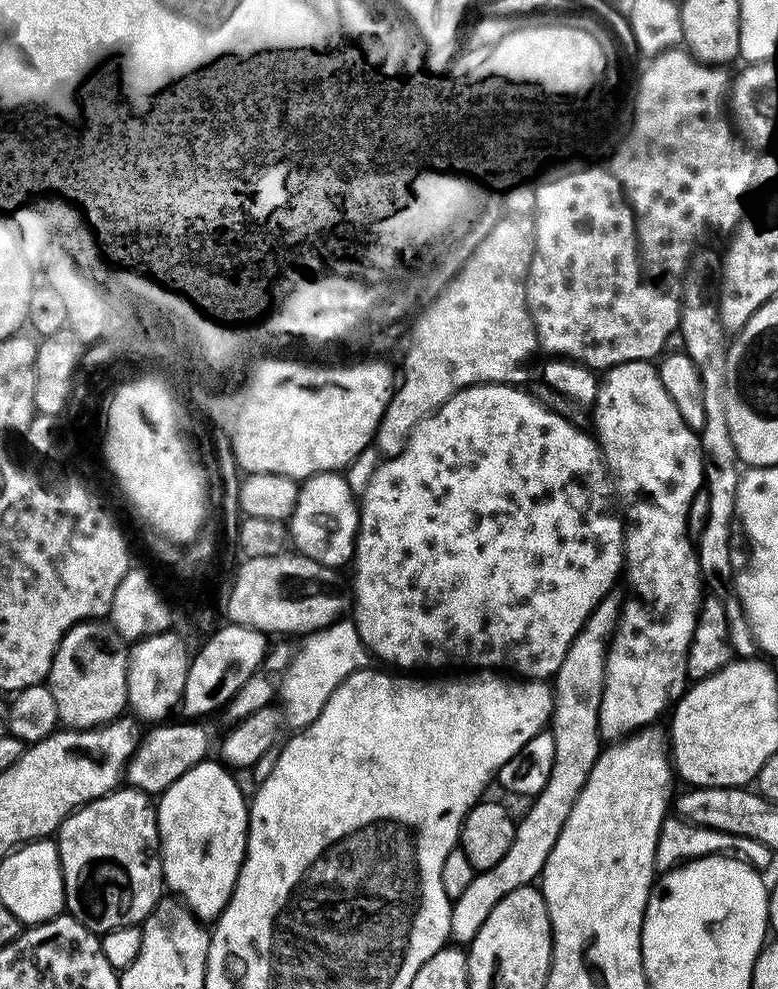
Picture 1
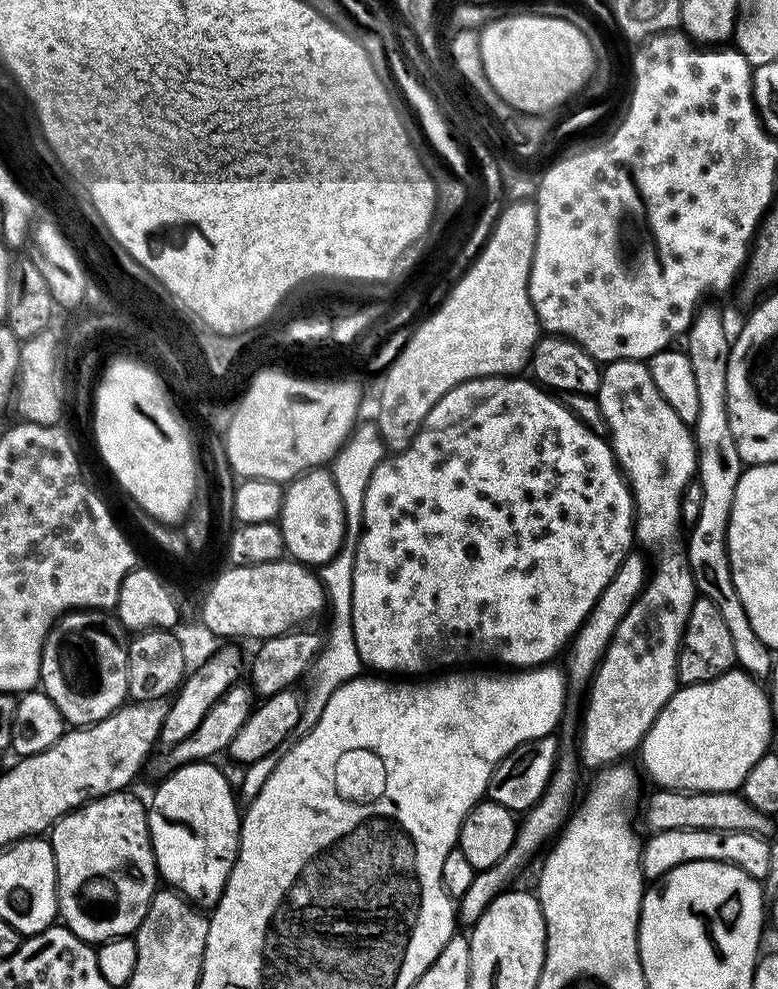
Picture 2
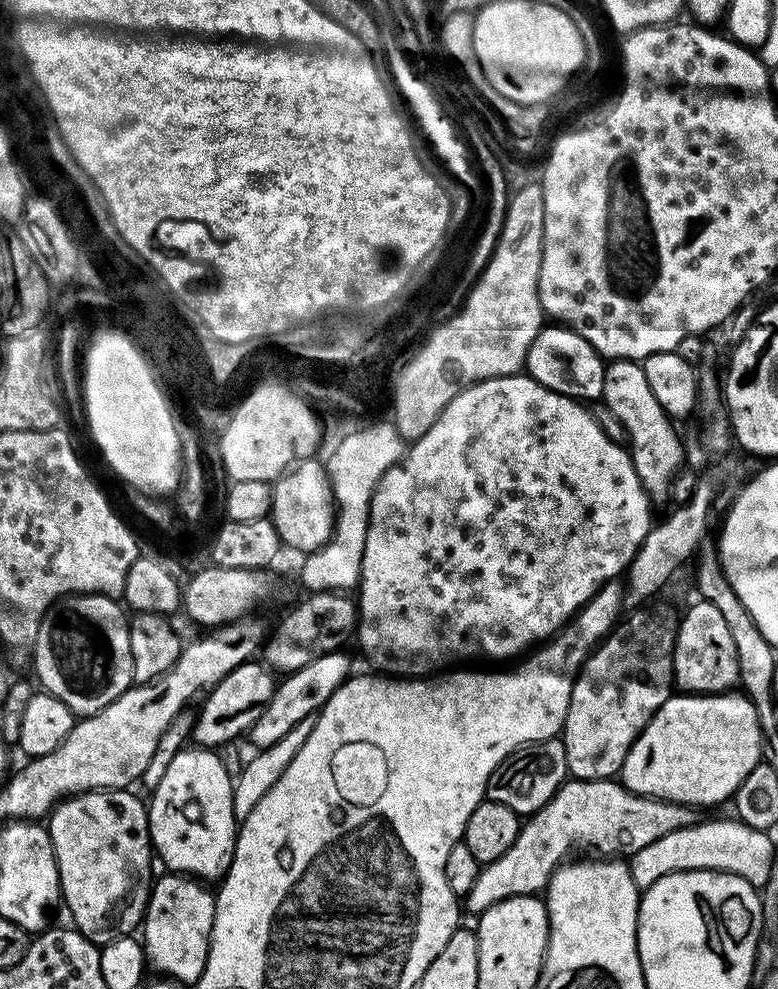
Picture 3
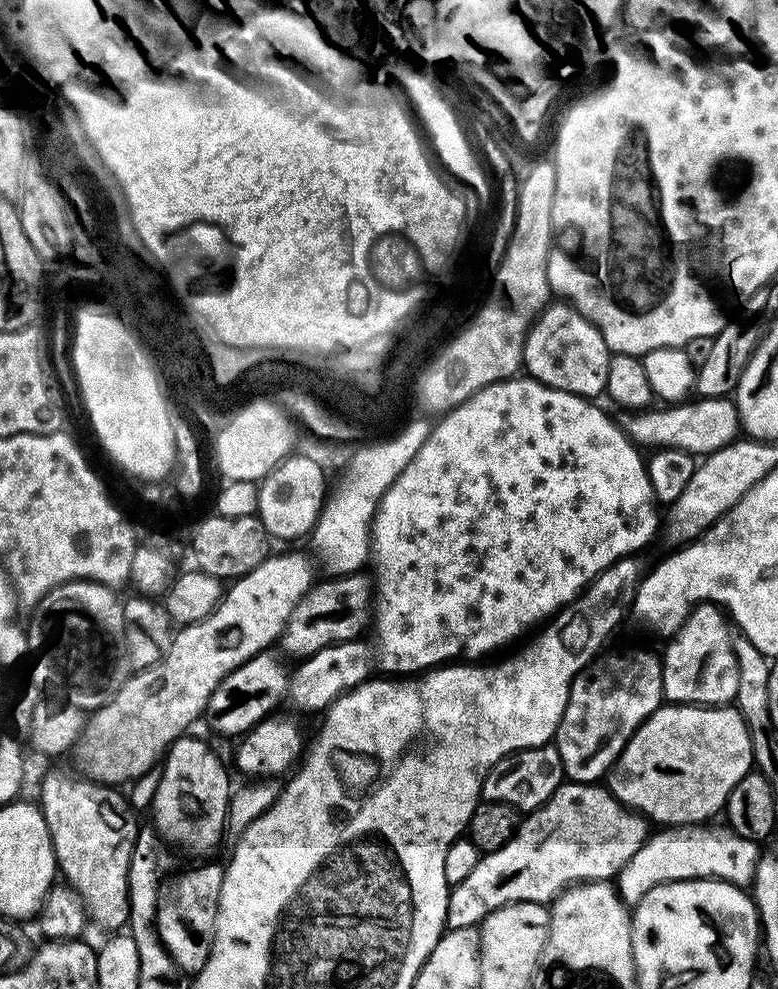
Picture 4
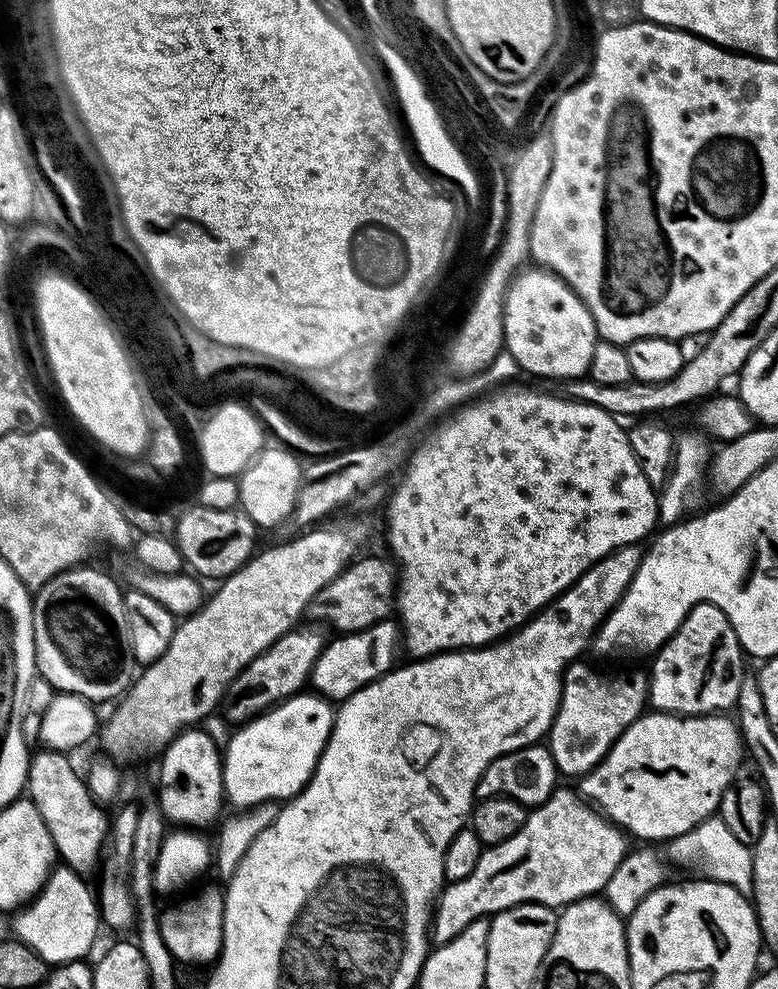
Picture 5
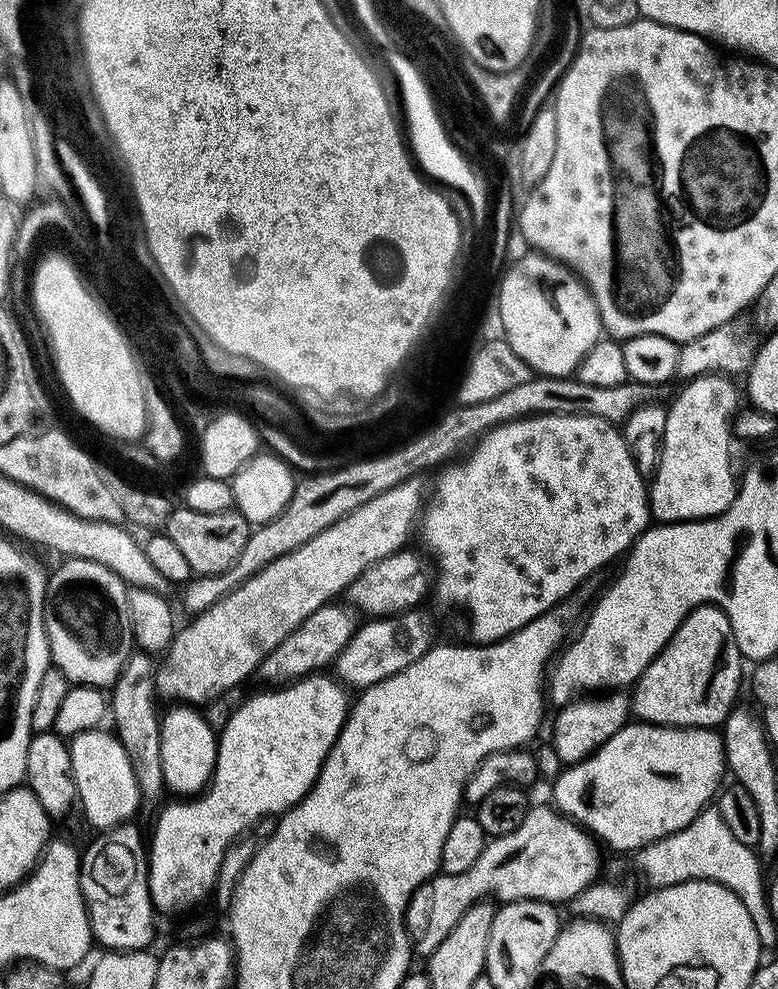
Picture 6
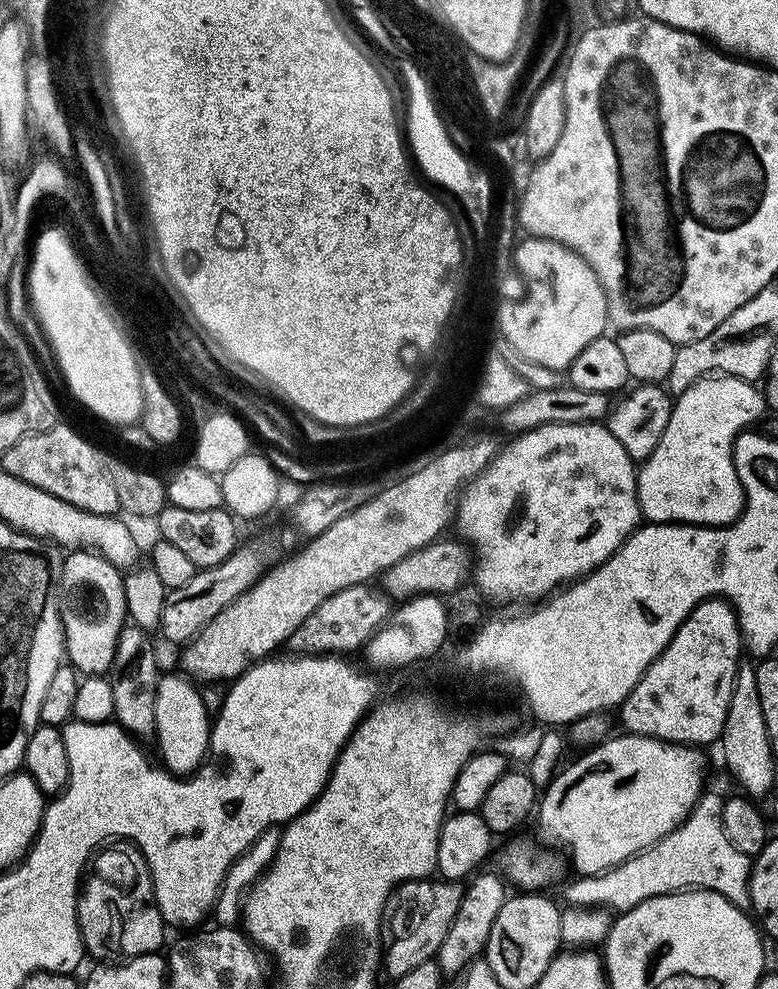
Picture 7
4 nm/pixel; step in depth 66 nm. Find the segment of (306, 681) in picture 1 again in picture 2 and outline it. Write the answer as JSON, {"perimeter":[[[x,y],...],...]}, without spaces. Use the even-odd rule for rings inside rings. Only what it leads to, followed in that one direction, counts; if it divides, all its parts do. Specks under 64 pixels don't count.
{"perimeter":[[[349,544],[346,548],[346,554],[342,558],[332,560],[325,564],[319,571],[319,578],[324,586],[327,597],[329,598],[332,610],[332,622],[330,630],[326,632],[326,639],[323,641],[320,649],[320,655],[314,661],[314,671],[312,676],[312,689],[303,697],[303,708],[301,717],[298,718],[297,725],[294,726],[291,735],[299,738],[305,736],[310,730],[314,730],[314,726],[318,722],[318,718],[322,718],[322,710],[326,706],[326,702],[334,694],[334,690],[338,690],[348,680],[357,679],[361,675],[362,665],[360,655],[358,654],[358,646],[354,642],[354,630],[352,624],[352,580],[353,580],[353,548]]]}

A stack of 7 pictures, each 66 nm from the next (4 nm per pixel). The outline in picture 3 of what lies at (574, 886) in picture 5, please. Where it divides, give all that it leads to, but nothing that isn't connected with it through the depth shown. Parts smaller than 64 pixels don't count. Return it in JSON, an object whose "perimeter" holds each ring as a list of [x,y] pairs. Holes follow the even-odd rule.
{"perimeter":[[[569,778],[560,785],[560,789],[546,802],[544,807],[533,812],[523,821],[520,833],[515,842],[492,864],[485,864],[480,869],[480,877],[469,890],[466,903],[473,914],[479,914],[494,906],[499,900],[505,900],[511,896],[530,896],[540,894],[548,887],[548,881],[552,879],[552,873],[569,859],[572,851],[584,854],[589,848],[589,853],[599,854],[604,858],[612,858],[619,854],[624,858],[631,858],[638,850],[650,846],[650,842],[658,842],[666,834],[674,830],[689,828],[697,823],[698,812],[686,804],[671,804],[669,800],[656,800],[653,796],[635,796],[628,791],[623,784],[615,779],[606,780],[577,780]]]}

